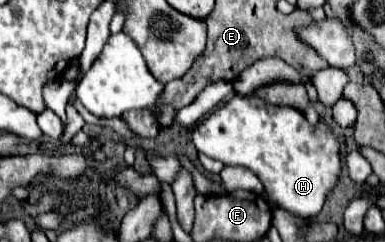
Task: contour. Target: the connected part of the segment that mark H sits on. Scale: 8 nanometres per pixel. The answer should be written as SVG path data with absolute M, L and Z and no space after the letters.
M237 94L195 126L193 142L201 154L223 164L237 164L253 170L265 186L269 202L303 220L321 212L325 196L335 186L341 166L337 140L323 122L313 130L307 118L295 108L273 106Z

